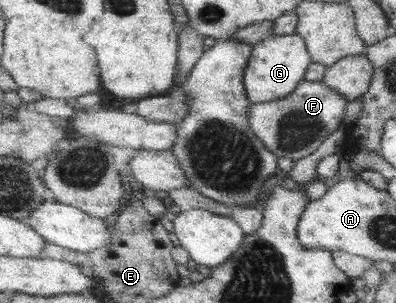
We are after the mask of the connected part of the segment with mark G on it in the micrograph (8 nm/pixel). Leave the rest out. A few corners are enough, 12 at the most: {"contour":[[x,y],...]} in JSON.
{"contour":[[298,33],[253,47],[248,101],[292,94],[313,59]]}

